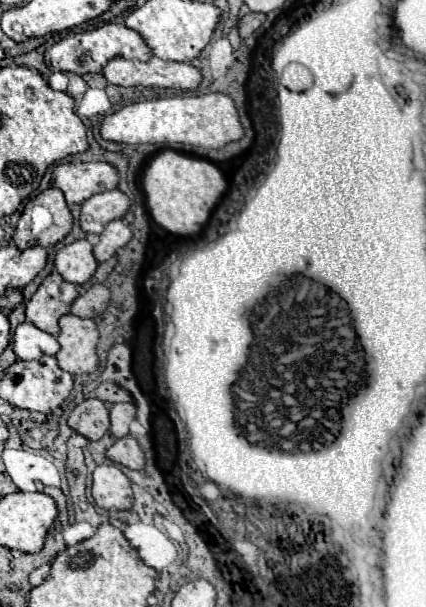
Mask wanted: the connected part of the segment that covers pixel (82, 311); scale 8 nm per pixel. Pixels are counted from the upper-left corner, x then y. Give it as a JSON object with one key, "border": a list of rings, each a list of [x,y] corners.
{"border":[[[91,285],[83,295],[79,295],[73,301],[71,313],[77,317],[93,319],[105,311],[107,303],[109,303],[109,289],[105,285]]]}

